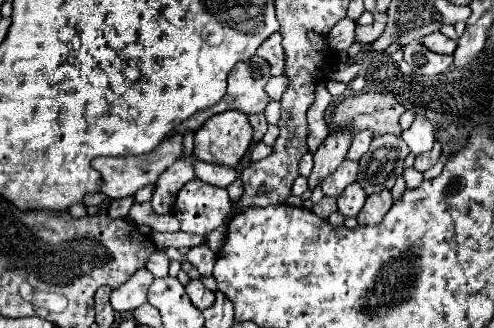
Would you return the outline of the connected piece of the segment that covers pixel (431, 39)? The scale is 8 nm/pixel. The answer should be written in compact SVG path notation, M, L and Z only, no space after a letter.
M433 32L429 36L423 38L423 44L433 50L433 52L439 52L439 54L453 54L455 48L457 48L457 42L455 40L449 40L447 36L443 36L441 32Z

